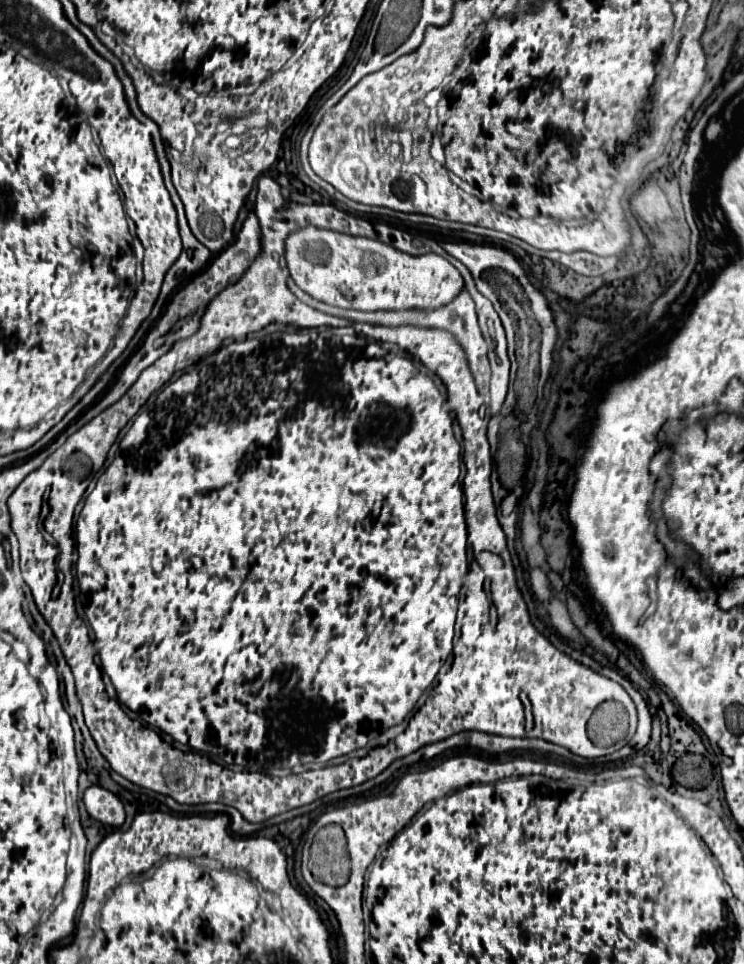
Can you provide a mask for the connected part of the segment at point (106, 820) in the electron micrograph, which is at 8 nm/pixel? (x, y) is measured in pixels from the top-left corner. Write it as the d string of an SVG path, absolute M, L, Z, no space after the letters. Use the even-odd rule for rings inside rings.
M89 787L83 795L83 803L87 807L87 813L101 821L103 825L111 825L111 827L121 827L125 821L125 809L123 803L119 801L117 795L113 795L111 791L103 789L103 787Z

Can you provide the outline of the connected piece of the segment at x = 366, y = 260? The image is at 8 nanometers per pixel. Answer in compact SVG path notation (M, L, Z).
M313 225L297 227L285 239L285 261L291 279L311 297L329 305L375 309L439 307L463 287L459 271L441 255L409 255L369 237L355 237Z

